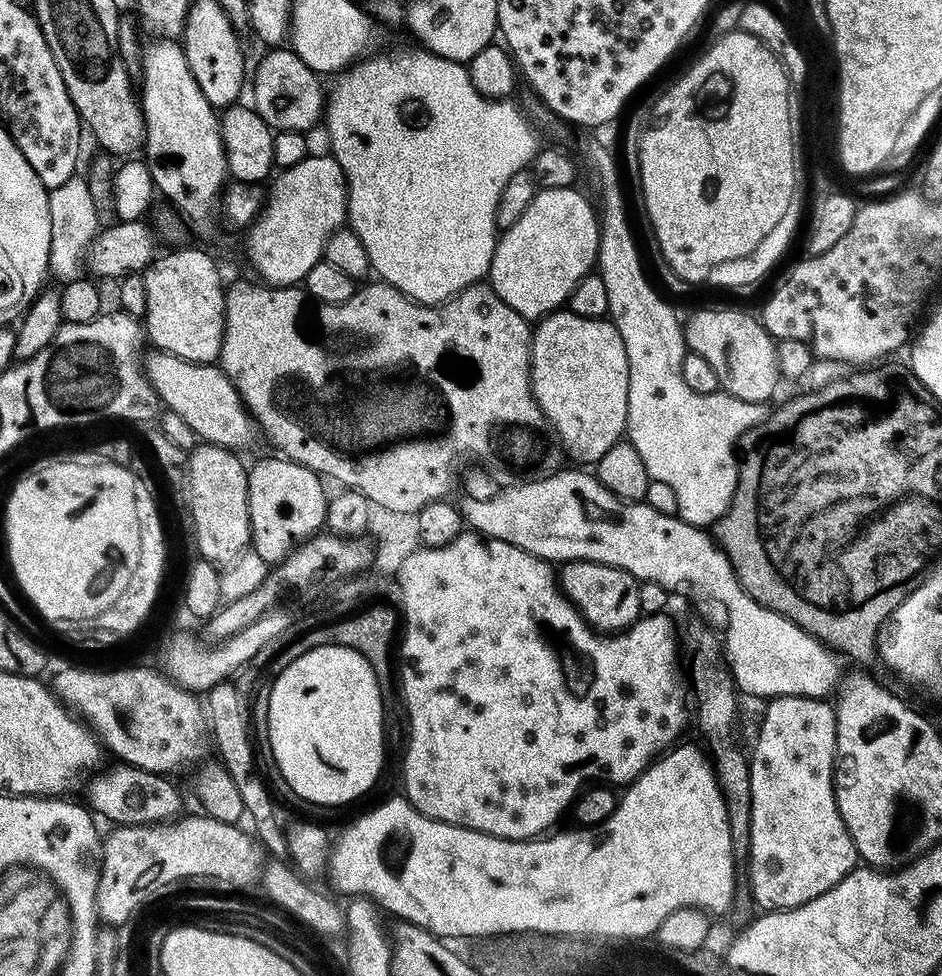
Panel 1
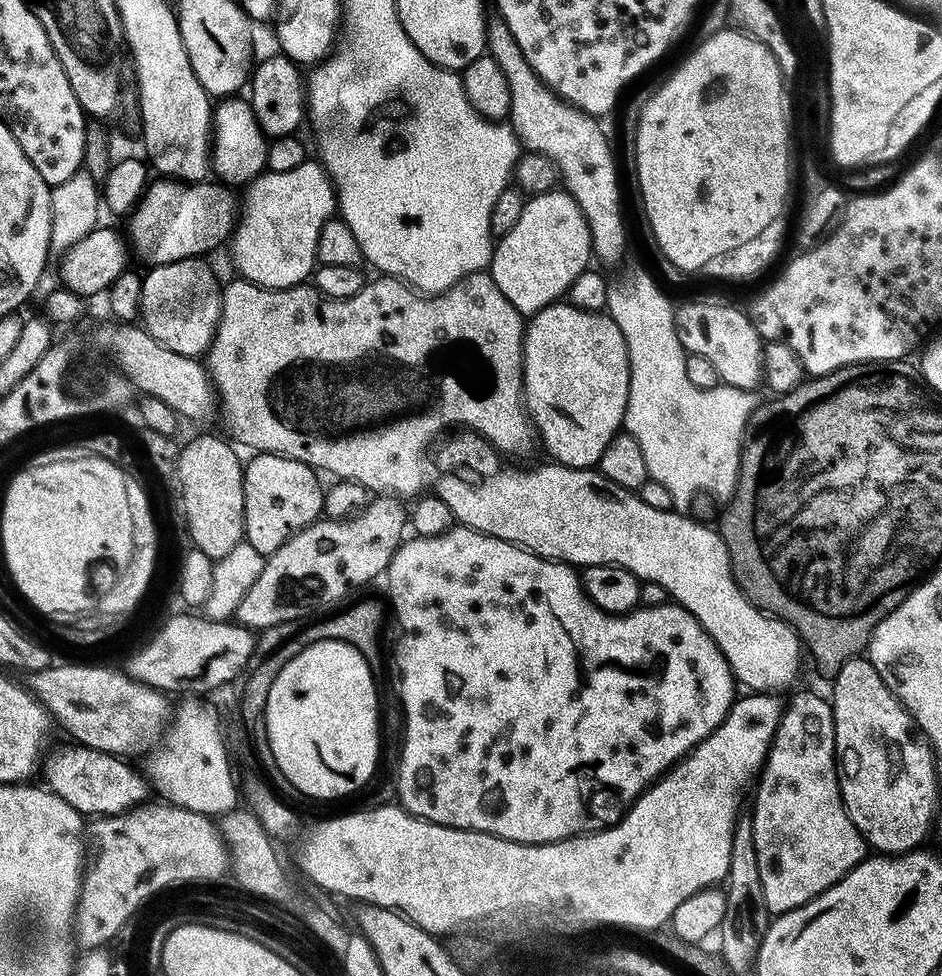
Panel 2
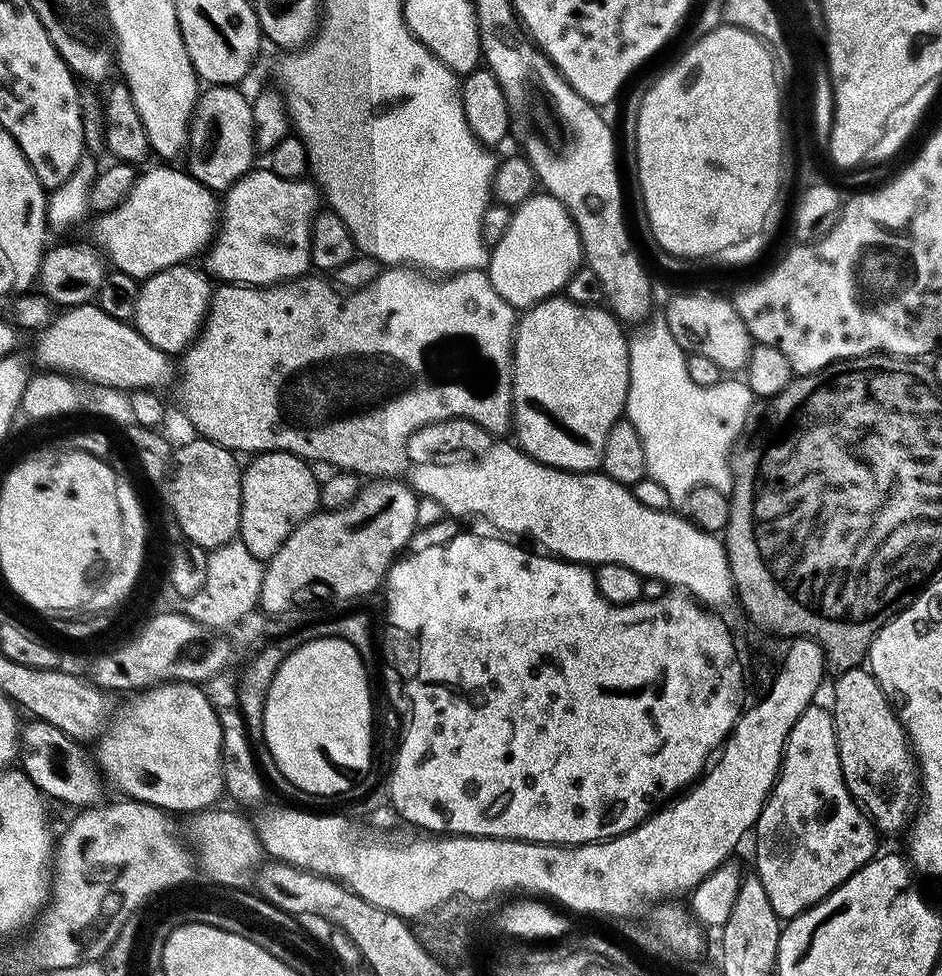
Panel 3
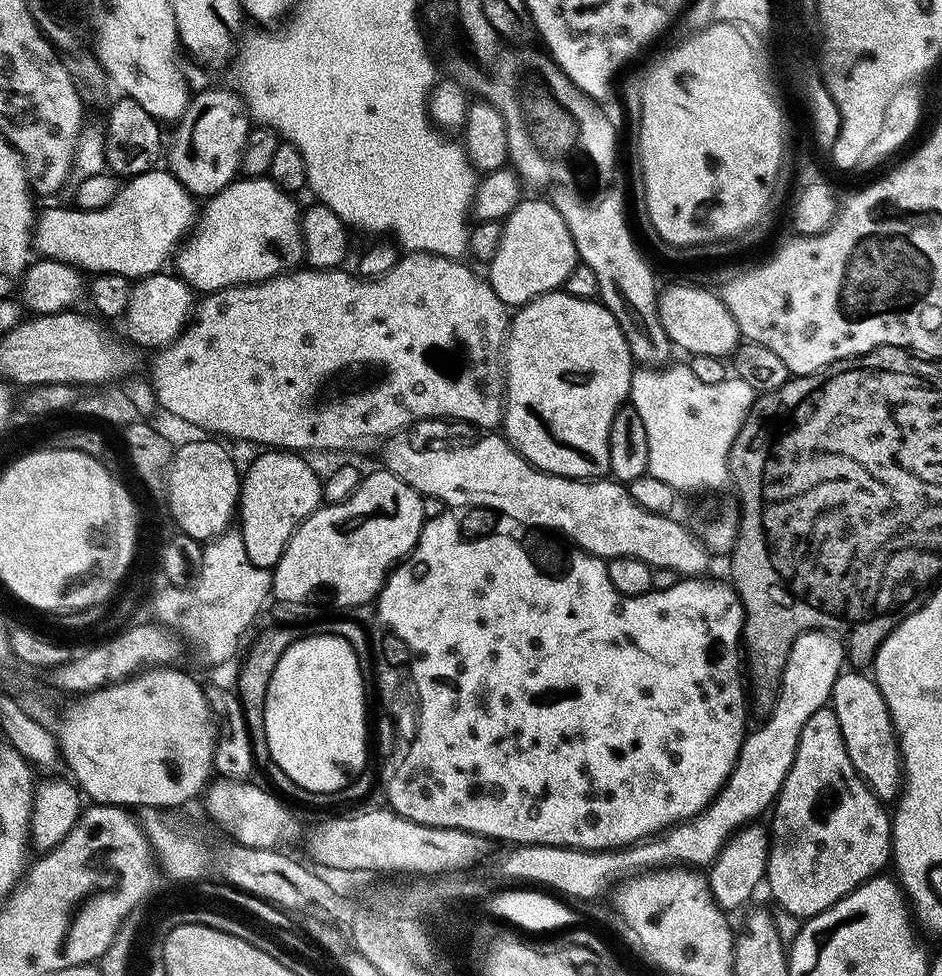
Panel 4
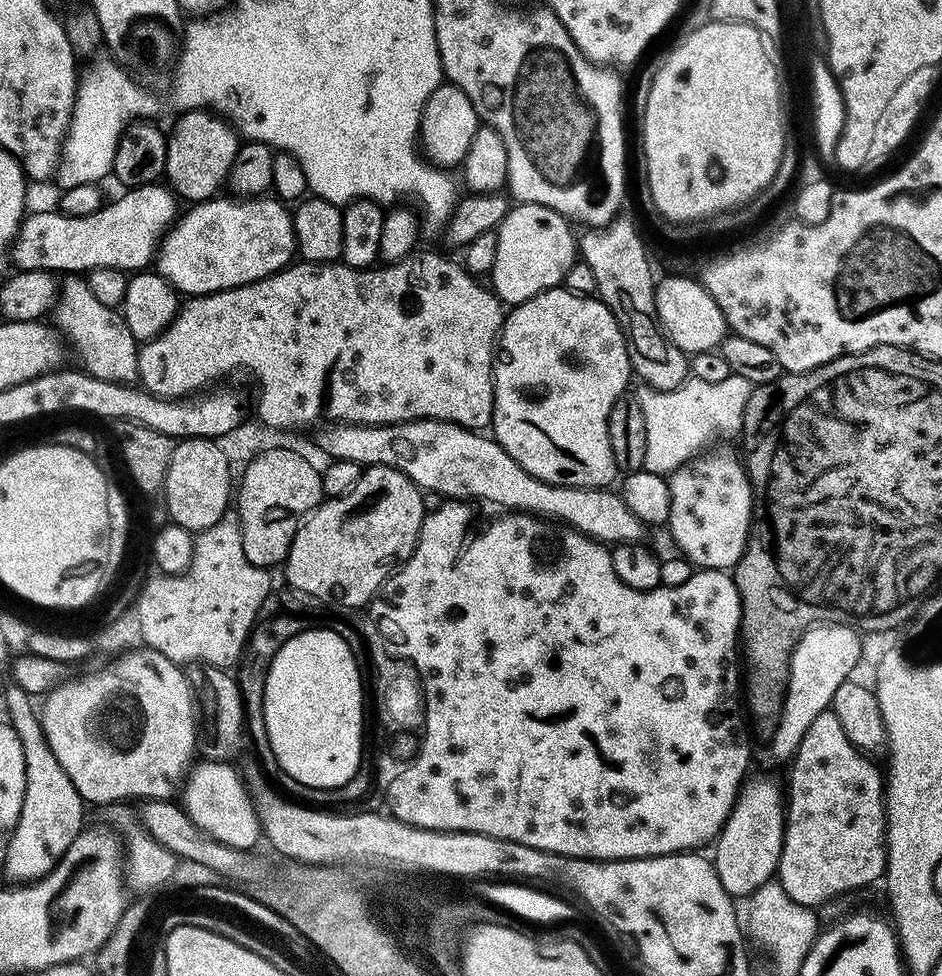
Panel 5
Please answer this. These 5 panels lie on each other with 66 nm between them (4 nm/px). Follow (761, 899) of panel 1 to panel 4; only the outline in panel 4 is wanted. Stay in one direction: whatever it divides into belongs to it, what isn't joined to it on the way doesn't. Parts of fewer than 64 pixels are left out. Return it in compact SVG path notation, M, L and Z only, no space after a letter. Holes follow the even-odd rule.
M831 707L819 708L802 726L794 762L771 809L770 843L766 888L772 891L777 909L797 918L822 914L834 902L850 894L862 882L883 873L892 855L892 822L889 809L872 793L872 789L852 769L840 727Z

